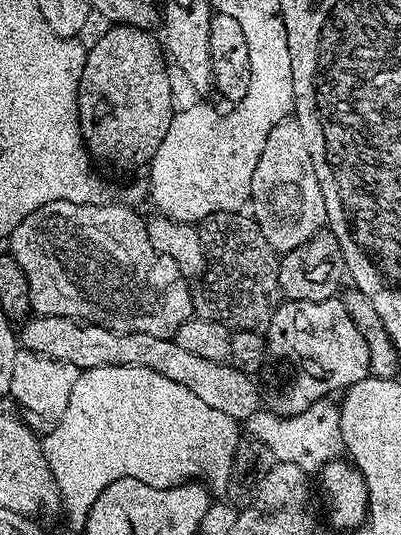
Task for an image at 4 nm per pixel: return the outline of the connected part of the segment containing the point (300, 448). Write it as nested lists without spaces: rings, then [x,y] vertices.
[[[331,398],[319,399],[317,403],[310,405],[310,409],[287,417],[281,417],[273,414],[270,410],[261,409],[254,412],[249,419],[243,420],[242,427],[251,438],[262,441],[262,445],[267,445],[270,453],[274,453],[274,457],[279,462],[298,465],[298,469],[316,473],[320,470],[316,463],[321,467],[323,464],[320,459],[316,459],[316,455],[312,455],[312,459],[308,459],[308,451],[320,451],[320,447],[324,447],[324,451],[320,451],[320,455],[324,455],[327,463],[331,459],[337,458],[336,419],[340,416],[340,409],[335,402],[332,402]]]

